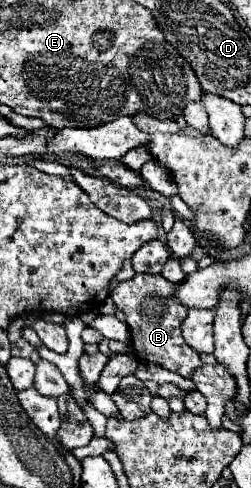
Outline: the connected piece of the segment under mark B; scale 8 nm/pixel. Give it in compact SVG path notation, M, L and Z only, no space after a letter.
M135 274L131 280L119 282L111 290L111 298L127 318L131 332L131 346L139 360L163 366L185 378L191 378L193 370L201 366L199 354L187 346L181 336L181 322L187 316L187 308L177 302L175 284L167 282L161 274Z

